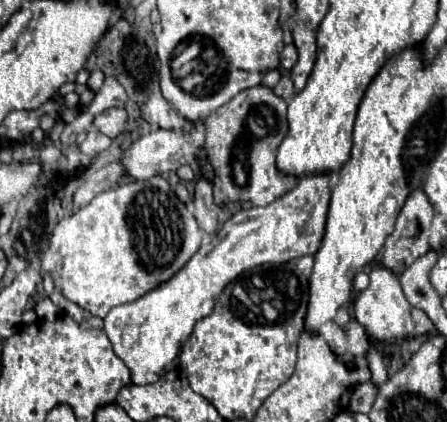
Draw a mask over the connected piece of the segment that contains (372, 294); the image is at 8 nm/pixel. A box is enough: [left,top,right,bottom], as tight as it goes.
[354,268,412,342]

